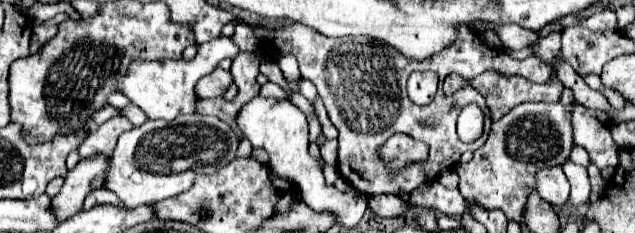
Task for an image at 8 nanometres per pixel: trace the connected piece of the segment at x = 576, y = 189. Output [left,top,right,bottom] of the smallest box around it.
[564,160,592,208]

